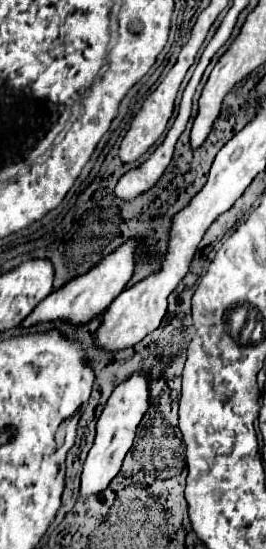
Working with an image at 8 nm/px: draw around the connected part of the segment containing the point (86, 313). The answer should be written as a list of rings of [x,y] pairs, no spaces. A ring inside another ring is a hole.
[[[129,238],[119,248],[115,248],[111,254],[107,254],[99,264],[95,264],[85,274],[67,280],[61,288],[53,290],[45,300],[39,302],[39,306],[23,320],[21,326],[31,326],[37,322],[51,322],[51,320],[69,320],[71,324],[79,326],[89,322],[93,316],[99,316],[105,312],[105,308],[121,294],[129,278],[135,270],[135,254],[139,248],[139,238]]]

